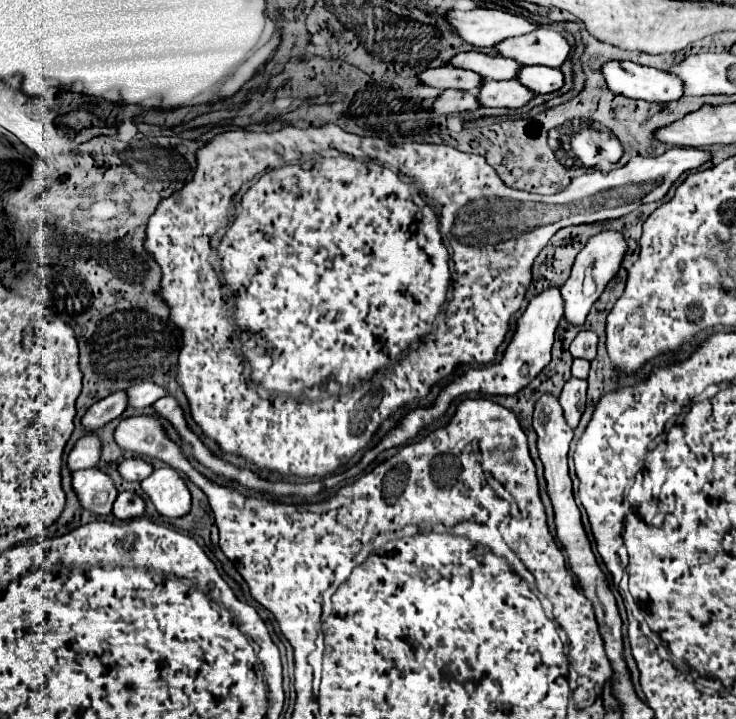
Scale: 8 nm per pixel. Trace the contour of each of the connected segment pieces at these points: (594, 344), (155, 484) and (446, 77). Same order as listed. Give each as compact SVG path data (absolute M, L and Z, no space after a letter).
M582 329L570 345L572 357L580 357L580 359L588 359L588 361L592 361L596 357L596 349L598 349L598 335L594 331L586 331L586 329Z
M172 467L156 469L142 481L142 489L152 499L158 513L166 517L184 517L190 511L192 495L188 485Z
M438 67L438 69L426 69L420 73L420 81L430 87L440 89L476 89L482 87L482 77L474 71L464 71L456 67Z

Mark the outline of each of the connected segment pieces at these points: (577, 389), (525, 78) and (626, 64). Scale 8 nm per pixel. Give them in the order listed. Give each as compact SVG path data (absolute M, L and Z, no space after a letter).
M572 377L562 393L560 393L560 405L564 409L564 417L566 417L566 423L576 429L582 413L584 413L584 407L586 407L586 379L576 379Z
M542 65L522 67L522 75L518 75L518 81L528 87L534 93L554 93L564 85L564 75L560 69L550 69Z
M610 61L602 69L612 93L642 99L648 103L670 103L684 95L684 85L676 75L660 69L636 65L632 61Z

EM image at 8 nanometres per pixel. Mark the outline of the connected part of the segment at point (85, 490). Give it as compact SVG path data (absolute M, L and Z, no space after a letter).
M90 467L74 471L72 487L84 509L98 515L110 515L112 503L118 497L118 489L102 469Z

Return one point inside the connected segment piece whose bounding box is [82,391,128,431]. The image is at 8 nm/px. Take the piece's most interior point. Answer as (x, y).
(113, 406)

